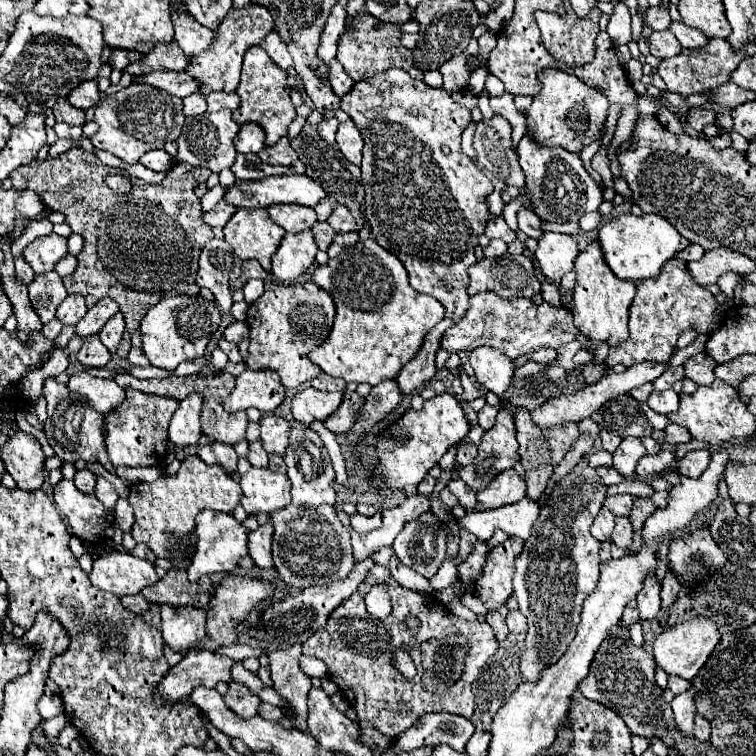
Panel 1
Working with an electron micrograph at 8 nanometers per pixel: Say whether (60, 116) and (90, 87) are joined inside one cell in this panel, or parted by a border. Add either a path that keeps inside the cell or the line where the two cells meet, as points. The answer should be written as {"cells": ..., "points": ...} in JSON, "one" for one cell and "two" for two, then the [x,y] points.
{"cells":"two","points":[[67,97],[67,100],[73,106],[76,106],[77,108],[80,108],[81,110],[85,111]]}

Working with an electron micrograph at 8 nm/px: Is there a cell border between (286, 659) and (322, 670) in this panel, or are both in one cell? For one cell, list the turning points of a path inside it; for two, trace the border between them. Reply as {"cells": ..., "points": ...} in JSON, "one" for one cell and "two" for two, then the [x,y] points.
{"cells":"two","points":[[302,655],[299,658],[300,669],[305,674],[307,674],[307,676],[310,676],[312,678]]}

